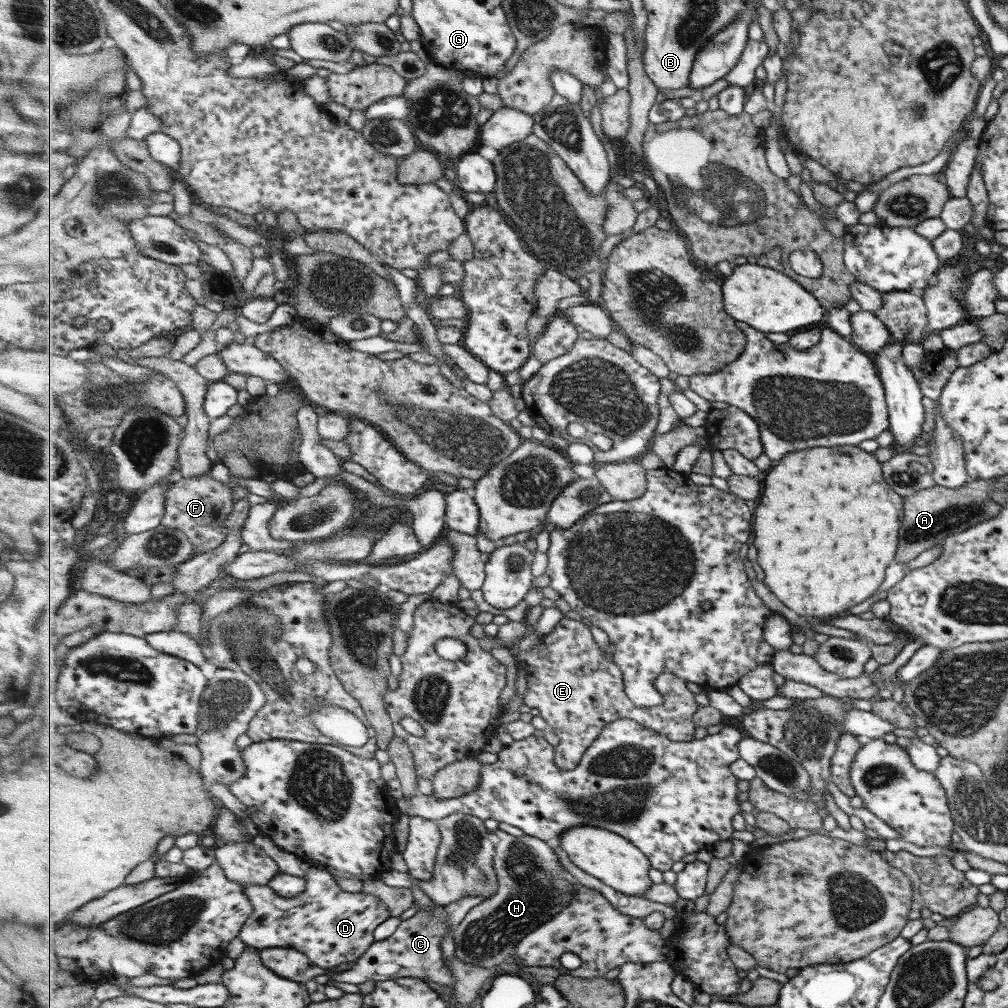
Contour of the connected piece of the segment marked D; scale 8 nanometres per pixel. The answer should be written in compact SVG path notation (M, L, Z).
M310 867L305 890L294 897L279 896L269 885L252 884L244 891L254 904L254 914L246 920L239 938L246 946L260 949L295 948L320 968L330 969L356 963L375 944L373 933L392 912L378 897L362 890L344 892L324 868Z

